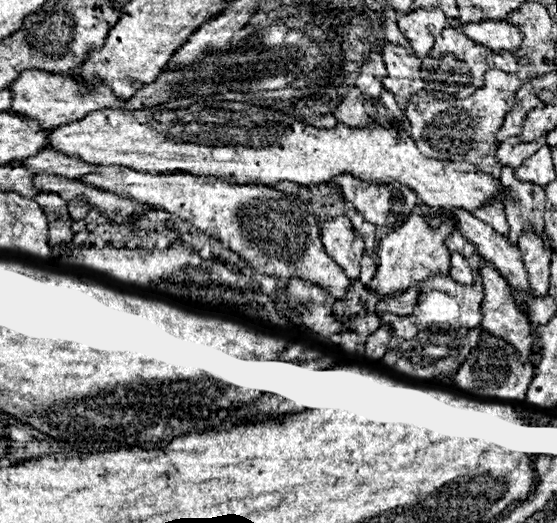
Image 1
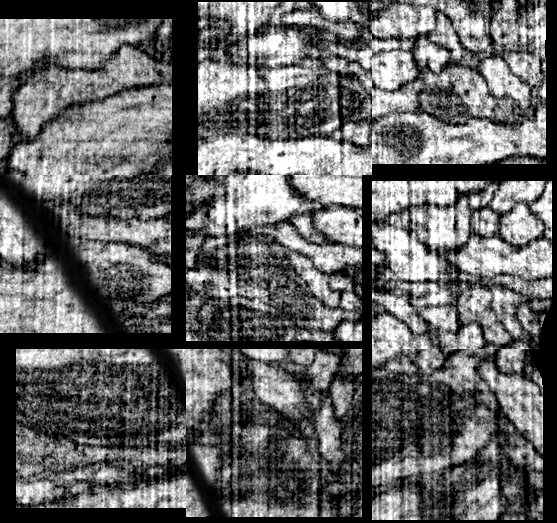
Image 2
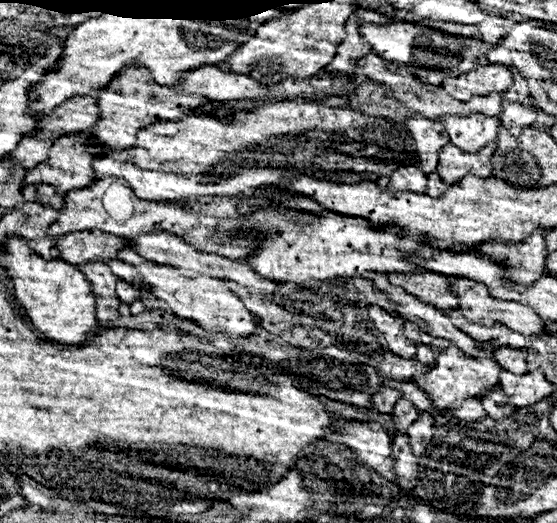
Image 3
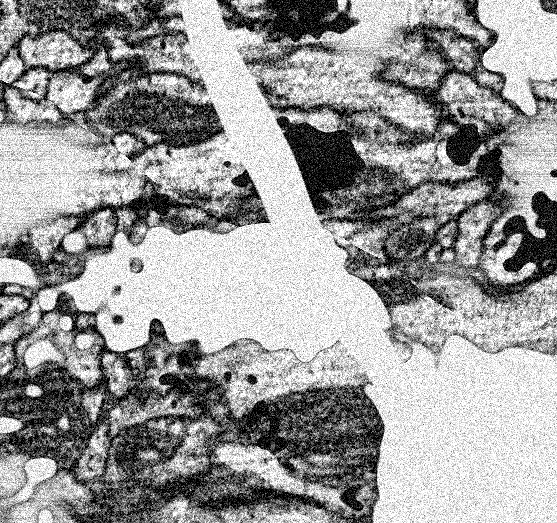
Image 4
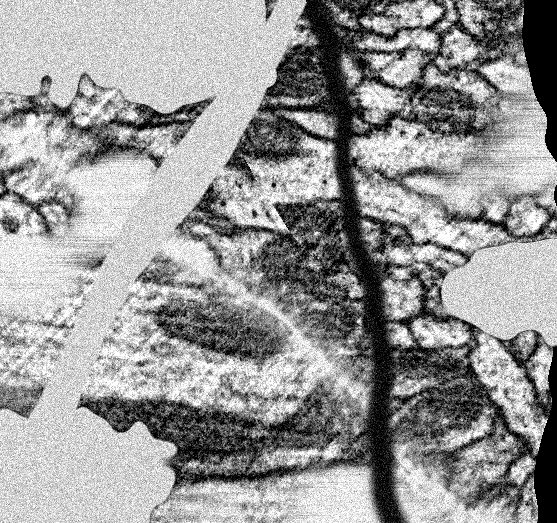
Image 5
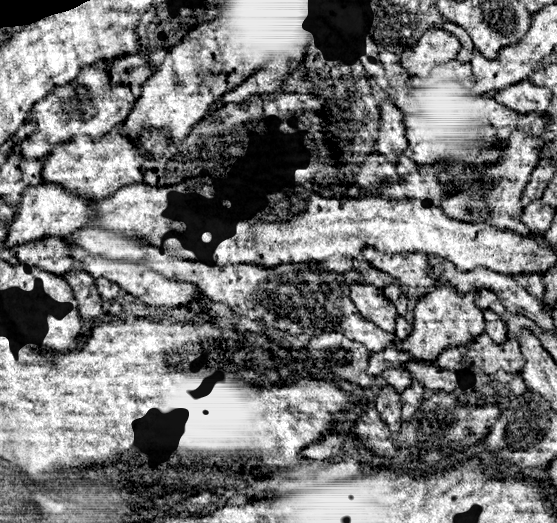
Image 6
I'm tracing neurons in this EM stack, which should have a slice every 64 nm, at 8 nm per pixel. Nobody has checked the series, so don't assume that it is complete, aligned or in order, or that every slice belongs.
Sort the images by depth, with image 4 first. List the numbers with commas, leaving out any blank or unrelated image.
4, 2, 3, 5, 6, 1

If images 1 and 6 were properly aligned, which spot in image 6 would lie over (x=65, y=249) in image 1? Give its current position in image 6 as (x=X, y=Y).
(x=100, y=322)

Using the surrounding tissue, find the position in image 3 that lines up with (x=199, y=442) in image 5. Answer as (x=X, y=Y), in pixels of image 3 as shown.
(x=222, y=485)

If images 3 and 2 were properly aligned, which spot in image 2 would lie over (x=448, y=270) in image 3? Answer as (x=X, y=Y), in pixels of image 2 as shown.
(x=379, y=226)

